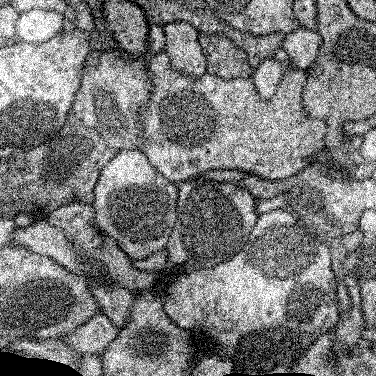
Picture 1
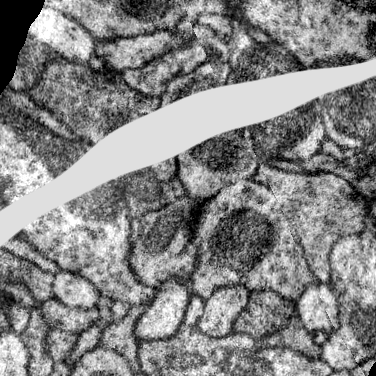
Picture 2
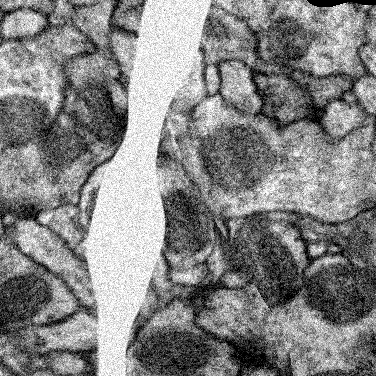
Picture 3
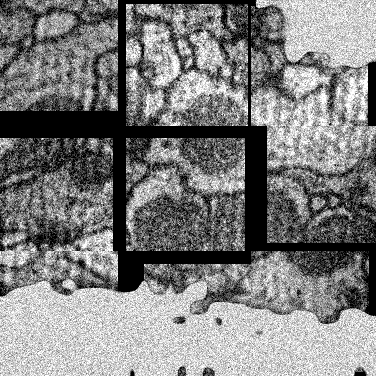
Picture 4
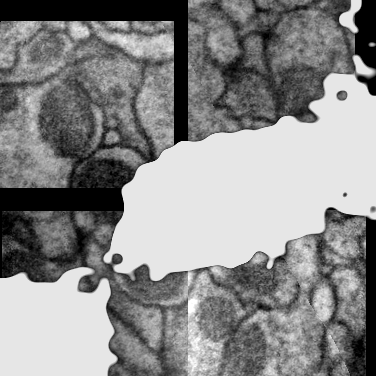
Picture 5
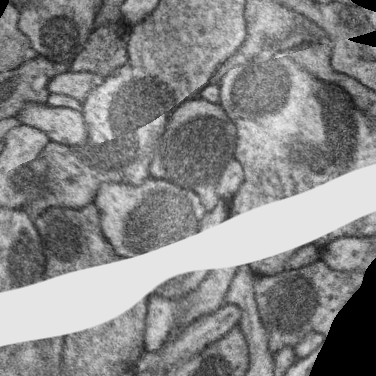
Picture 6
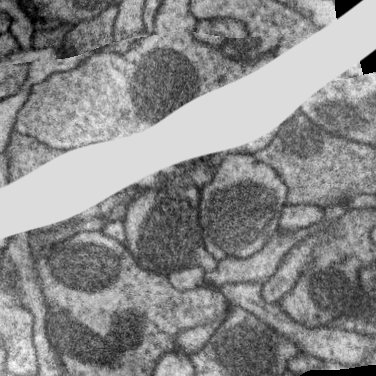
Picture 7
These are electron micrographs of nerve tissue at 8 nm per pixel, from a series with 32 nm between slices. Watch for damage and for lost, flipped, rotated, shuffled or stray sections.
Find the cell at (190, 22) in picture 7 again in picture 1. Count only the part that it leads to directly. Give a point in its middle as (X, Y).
(122, 18)

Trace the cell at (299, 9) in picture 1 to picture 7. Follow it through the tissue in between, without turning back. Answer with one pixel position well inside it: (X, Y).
(0, 24)

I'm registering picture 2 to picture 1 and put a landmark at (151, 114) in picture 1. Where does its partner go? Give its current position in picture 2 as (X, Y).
(207, 234)

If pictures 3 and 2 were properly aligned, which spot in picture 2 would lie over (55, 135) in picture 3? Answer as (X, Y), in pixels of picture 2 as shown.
(131, 195)

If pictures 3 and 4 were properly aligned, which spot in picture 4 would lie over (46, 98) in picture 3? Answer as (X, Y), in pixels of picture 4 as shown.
(81, 96)

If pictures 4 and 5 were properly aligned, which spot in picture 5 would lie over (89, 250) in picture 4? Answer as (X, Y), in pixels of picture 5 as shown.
(146, 340)

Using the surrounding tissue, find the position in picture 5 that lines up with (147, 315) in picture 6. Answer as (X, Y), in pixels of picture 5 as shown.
(163, 322)

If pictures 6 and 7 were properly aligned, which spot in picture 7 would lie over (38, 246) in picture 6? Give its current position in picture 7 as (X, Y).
(321, 124)

